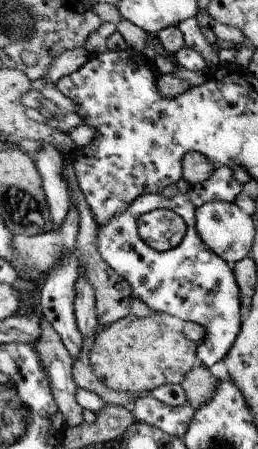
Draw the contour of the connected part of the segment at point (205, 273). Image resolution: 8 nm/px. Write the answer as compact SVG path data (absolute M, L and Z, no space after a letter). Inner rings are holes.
M162 193L142 194L108 224L98 227L96 242L104 262L130 284L132 298L142 300L152 312L166 312L204 328L205 338L197 345L196 354L198 363L209 369L228 354L240 332L241 292L230 265L200 240L196 232L196 210L186 193L177 193L172 198L166 198ZM158 209L174 211L186 223L185 238L169 251L150 248L138 234L138 218Z

